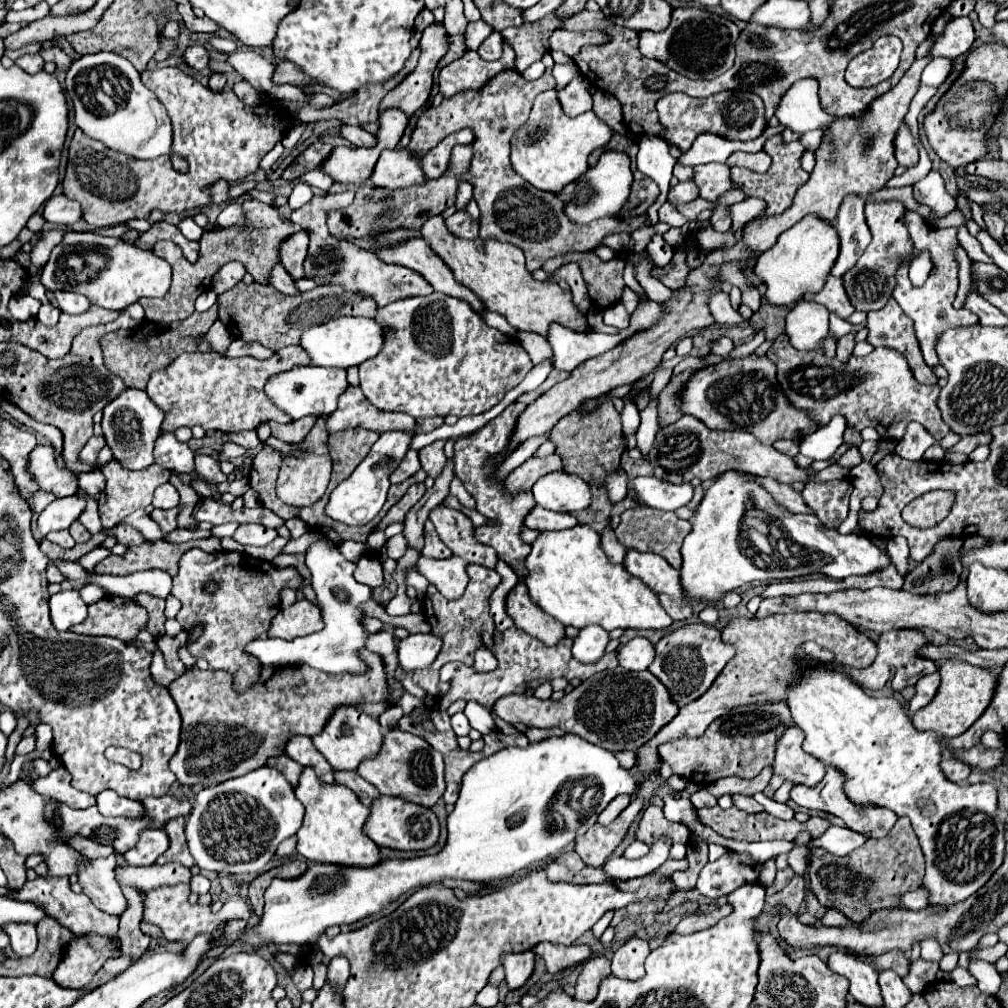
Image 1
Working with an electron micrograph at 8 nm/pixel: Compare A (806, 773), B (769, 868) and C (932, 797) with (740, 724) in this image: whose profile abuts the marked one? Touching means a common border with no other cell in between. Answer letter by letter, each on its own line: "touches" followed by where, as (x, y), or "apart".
A: touches (778, 741)
B: apart
C: touches (790, 713)

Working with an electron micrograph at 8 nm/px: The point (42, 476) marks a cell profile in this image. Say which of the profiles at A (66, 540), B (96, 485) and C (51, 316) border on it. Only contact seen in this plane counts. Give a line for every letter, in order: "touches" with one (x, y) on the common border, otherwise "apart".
A: apart
B: touches (78, 482)
C: apart

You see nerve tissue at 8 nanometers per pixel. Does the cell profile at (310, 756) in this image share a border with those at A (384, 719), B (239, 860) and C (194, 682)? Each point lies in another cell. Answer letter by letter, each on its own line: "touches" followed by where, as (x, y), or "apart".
A: apart
B: apart
C: touches (293, 736)

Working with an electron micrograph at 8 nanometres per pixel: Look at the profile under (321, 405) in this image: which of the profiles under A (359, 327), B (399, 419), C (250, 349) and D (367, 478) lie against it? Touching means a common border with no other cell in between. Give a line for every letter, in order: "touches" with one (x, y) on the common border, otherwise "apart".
A: touches (328, 367)
B: touches (337, 402)
C: apart
D: apart

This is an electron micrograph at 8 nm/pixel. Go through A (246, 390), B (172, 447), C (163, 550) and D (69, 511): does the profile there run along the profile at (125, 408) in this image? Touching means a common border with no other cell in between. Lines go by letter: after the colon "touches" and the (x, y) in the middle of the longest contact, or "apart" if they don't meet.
A: touches (159, 407)
B: touches (154, 447)
C: apart
D: apart

